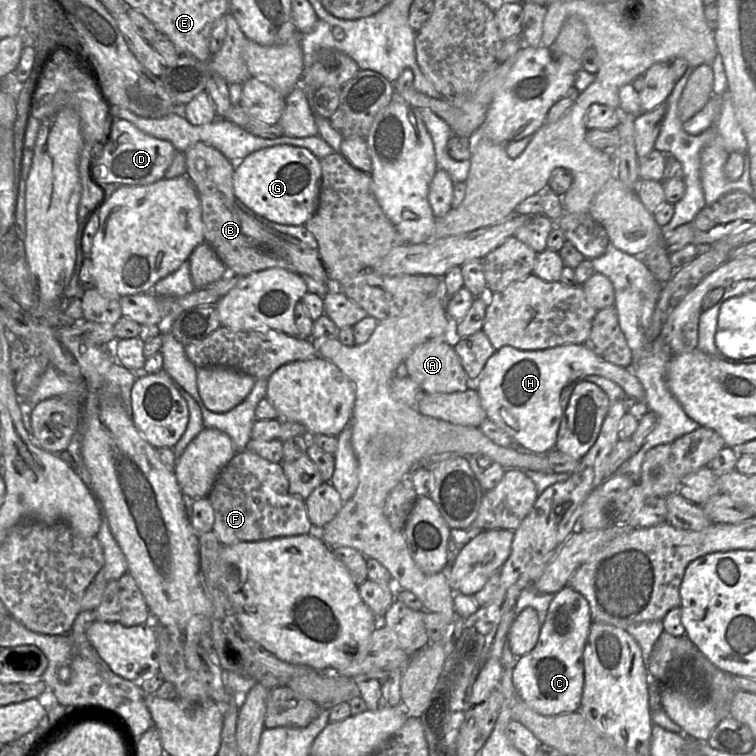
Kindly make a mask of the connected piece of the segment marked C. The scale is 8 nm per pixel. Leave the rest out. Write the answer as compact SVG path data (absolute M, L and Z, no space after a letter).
M569 586L553 597L534 649L515 666L512 681L517 695L534 711L551 716L576 712L584 687L583 653L593 620L586 598Z

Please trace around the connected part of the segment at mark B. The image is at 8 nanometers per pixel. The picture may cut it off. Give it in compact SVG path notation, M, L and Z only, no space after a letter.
M197 142L184 151L186 172L194 185L201 204L204 240L214 249L226 267L241 276L269 268L283 268L300 275L308 275L319 283L330 280L318 250L302 241L275 231L243 212L236 204L233 190L235 165L220 151Z

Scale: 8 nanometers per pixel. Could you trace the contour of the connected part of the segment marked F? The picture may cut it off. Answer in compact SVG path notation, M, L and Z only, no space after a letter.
M247 450L237 452L225 465L207 498L214 510L215 520L212 531L223 545L309 533L318 534L309 520L304 500L289 493L289 481L281 463L272 463Z

